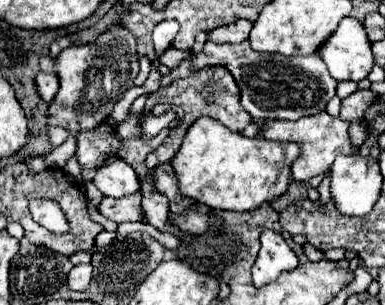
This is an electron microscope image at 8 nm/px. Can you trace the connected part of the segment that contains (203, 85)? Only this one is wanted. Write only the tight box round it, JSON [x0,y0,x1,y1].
[146,66,250,168]

